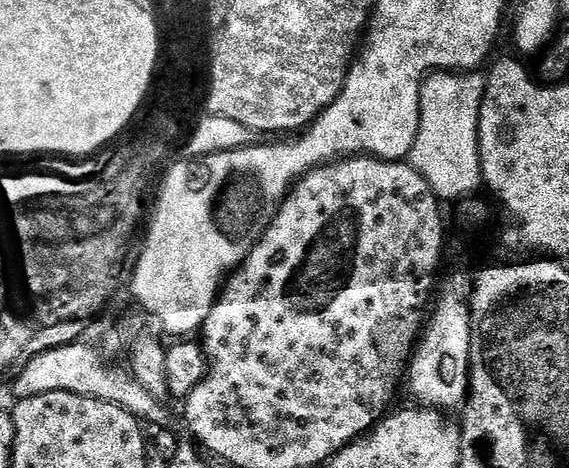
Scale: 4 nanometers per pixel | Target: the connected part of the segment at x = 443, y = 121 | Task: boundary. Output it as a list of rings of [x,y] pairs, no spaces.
[[[436,72],[424,79],[420,88],[420,127],[416,133],[416,139],[412,144],[410,153],[410,165],[420,173],[426,180],[426,184],[437,198],[447,200],[447,198],[460,198],[459,200],[467,199],[476,189],[481,189],[482,175],[480,173],[480,105],[484,99],[484,84],[485,79],[476,72]]]

